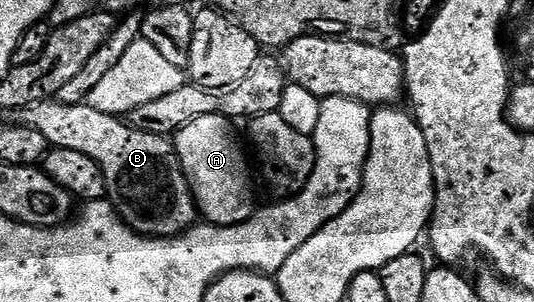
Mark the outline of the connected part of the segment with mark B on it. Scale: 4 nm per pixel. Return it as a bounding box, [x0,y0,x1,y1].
[19,99,198,237]

